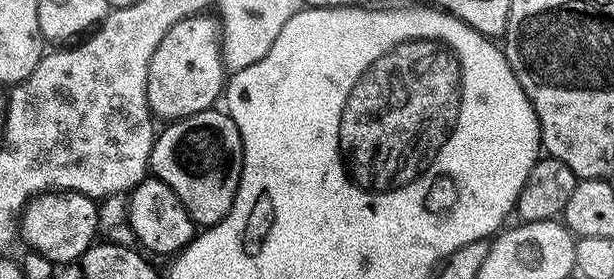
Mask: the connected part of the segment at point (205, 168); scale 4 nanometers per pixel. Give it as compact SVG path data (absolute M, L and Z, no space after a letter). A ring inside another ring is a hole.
M213 107L202 111L198 115L184 117L181 121L173 121L163 126L156 135L152 145L152 160L150 162L151 176L162 183L166 183L180 199L182 199L188 214L192 216L197 226L207 227L216 225L230 211L234 203L234 195L238 191L238 183L242 175L244 162L244 148L238 127L234 119L227 112Z

